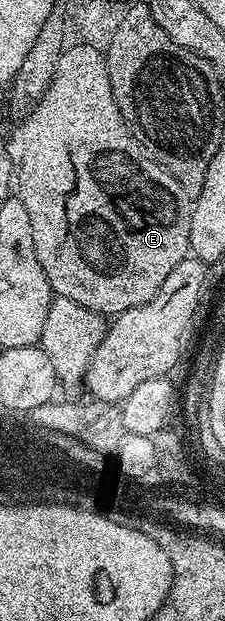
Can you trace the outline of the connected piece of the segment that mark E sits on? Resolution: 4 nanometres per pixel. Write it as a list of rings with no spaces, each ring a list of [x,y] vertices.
[[[88,44],[67,49],[56,63],[51,83],[22,120],[22,148],[16,151],[16,195],[24,201],[24,209],[28,209],[32,245],[36,245],[36,261],[40,261],[40,269],[44,269],[48,277],[51,292],[68,297],[68,301],[76,301],[76,305],[84,305],[84,309],[92,309],[103,317],[113,317],[152,301],[160,285],[164,285],[168,273],[172,273],[172,269],[176,269],[176,265],[190,255],[192,200],[184,193],[184,189],[180,189],[176,177],[169,175],[157,161],[151,159],[149,153],[139,145],[138,138],[130,132],[120,105],[116,105],[103,49]]]

